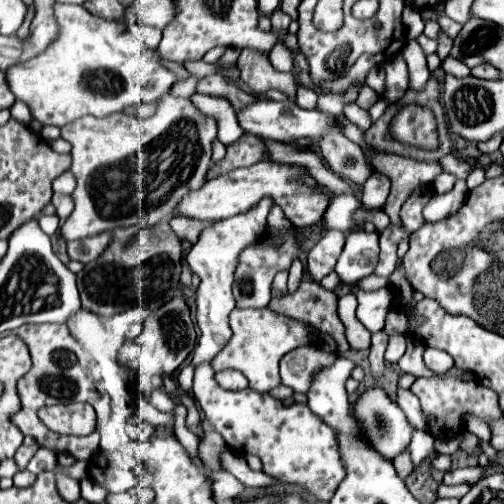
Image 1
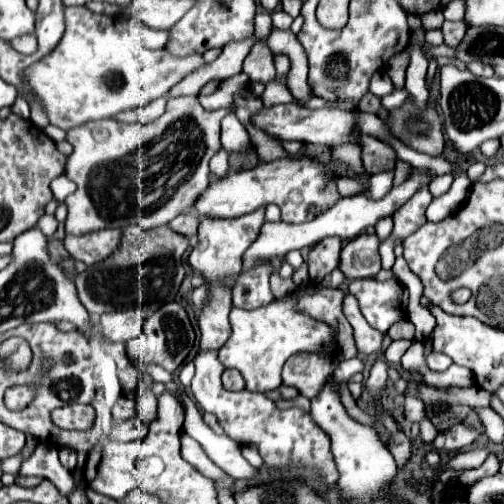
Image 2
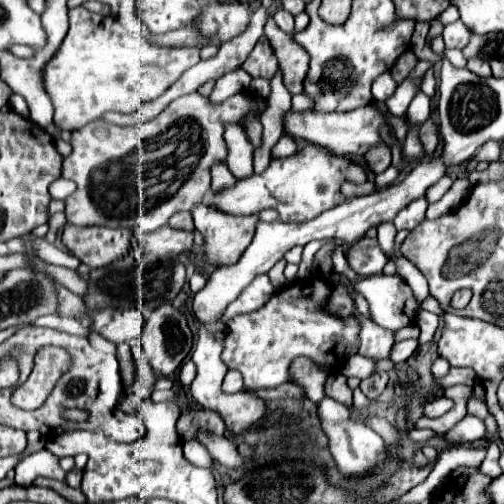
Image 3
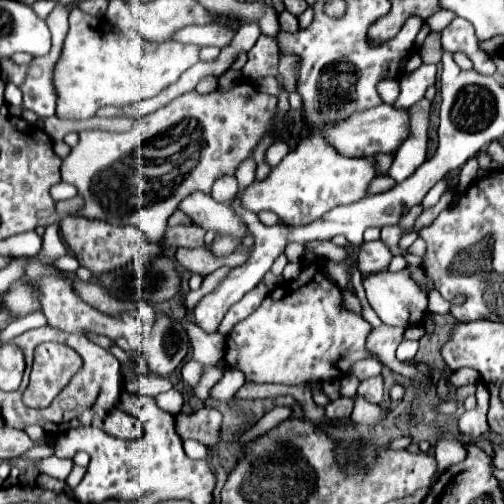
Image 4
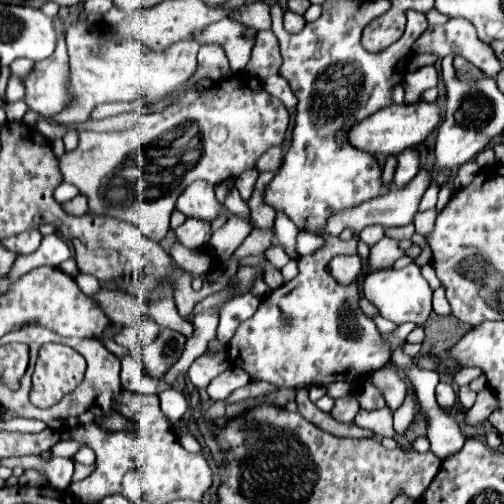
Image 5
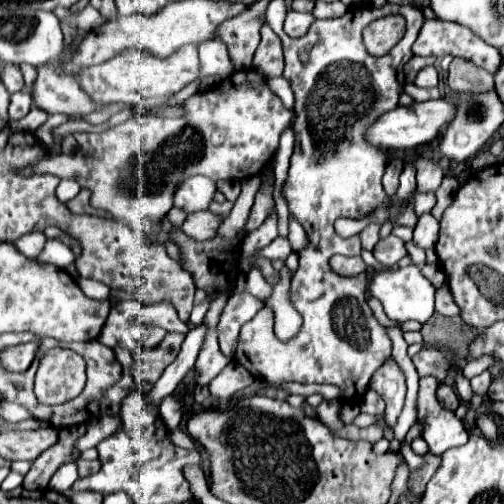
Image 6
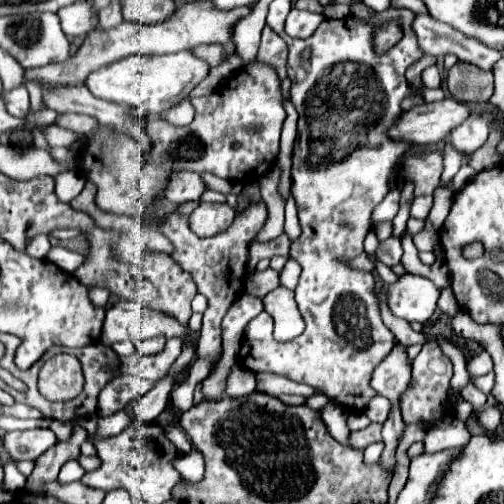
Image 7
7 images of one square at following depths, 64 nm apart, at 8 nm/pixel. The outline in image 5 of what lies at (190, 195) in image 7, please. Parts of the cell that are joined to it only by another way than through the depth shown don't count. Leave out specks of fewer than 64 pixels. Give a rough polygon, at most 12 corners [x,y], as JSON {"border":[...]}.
{"border":[[190,184],[176,208],[188,218],[214,222],[224,206],[214,186]]}

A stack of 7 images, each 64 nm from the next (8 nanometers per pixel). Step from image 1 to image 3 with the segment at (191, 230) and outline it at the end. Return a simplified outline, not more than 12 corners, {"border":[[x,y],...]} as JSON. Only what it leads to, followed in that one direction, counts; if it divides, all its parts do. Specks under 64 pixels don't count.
{"border":[[178,212],[168,224],[178,230],[194,230],[190,212]]}

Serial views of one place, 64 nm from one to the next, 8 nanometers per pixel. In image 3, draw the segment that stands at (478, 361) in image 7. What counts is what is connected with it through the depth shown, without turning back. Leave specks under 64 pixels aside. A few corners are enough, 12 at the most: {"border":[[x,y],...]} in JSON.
{"border":[[450,368],[444,378],[434,378],[440,388],[454,384],[474,386],[476,372]]}

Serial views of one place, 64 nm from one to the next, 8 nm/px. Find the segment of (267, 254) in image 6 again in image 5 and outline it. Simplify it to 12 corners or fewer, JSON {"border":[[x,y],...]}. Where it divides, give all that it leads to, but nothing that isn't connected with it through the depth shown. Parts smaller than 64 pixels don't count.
{"border":[[282,246],[268,252],[268,260],[276,270],[282,270],[290,258]]}

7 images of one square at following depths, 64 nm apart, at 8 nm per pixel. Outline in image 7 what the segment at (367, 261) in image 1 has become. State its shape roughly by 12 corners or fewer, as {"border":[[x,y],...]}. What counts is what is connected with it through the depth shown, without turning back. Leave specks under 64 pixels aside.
{"border":[[400,238],[380,242],[376,258],[390,268],[402,258]]}

